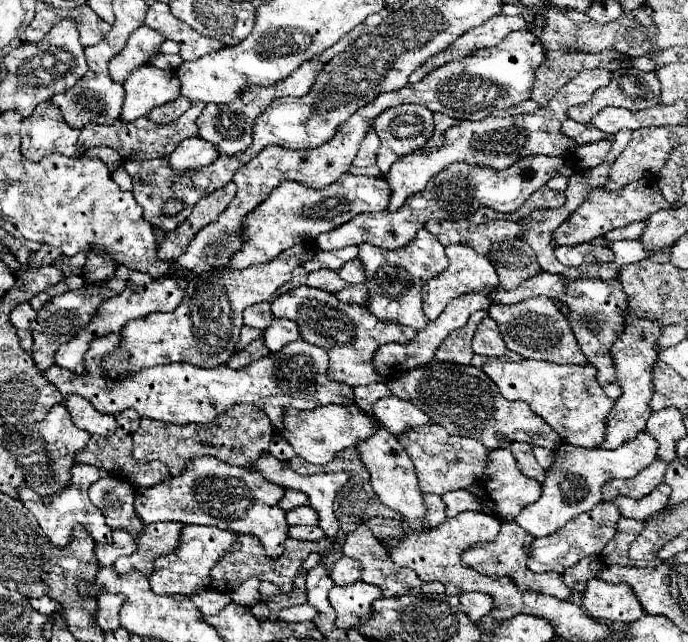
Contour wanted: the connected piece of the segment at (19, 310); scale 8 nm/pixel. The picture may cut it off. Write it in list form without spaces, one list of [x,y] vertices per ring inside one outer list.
[[[22,303],[20,307],[16,307],[16,311],[12,311],[10,321],[16,329],[28,329],[30,321],[36,319],[36,311],[30,307],[30,303]]]

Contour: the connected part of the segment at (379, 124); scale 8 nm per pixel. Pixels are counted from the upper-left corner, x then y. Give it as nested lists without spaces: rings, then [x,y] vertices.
[[[400,105],[400,107],[392,107],[384,113],[380,113],[374,121],[374,131],[376,135],[380,137],[382,145],[380,145],[380,151],[378,151],[378,167],[382,173],[386,173],[392,163],[396,159],[400,159],[402,155],[408,155],[420,147],[426,145],[428,137],[432,137],[432,131],[434,131],[434,119],[432,119],[432,111],[428,111],[426,107],[422,105]]]

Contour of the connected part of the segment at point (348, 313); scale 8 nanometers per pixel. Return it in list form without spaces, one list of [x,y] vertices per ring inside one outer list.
[[[306,285],[292,289],[288,293],[282,293],[276,301],[272,301],[272,313],[274,317],[296,321],[300,327],[302,339],[312,345],[322,347],[328,353],[330,357],[328,377],[336,381],[344,381],[350,387],[370,385],[376,381],[384,383],[386,379],[382,379],[382,375],[372,365],[376,349],[392,341],[412,341],[418,333],[412,327],[396,325],[390,321],[380,321],[362,305],[340,303],[334,295],[328,295],[326,291],[306,287]]]

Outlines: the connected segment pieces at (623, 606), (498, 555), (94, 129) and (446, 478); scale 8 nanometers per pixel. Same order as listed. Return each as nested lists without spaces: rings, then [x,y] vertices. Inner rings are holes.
[[[590,579],[584,591],[583,607],[588,615],[604,623],[632,623],[644,615],[634,591],[626,583],[608,583],[604,579]]]
[[[506,521],[506,523],[502,523],[496,541],[480,543],[480,547],[472,547],[472,549],[464,551],[464,565],[472,567],[478,573],[488,575],[488,577],[510,577],[520,591],[554,595],[558,599],[572,597],[572,589],[566,587],[566,583],[562,581],[562,577],[558,573],[554,573],[554,571],[550,571],[550,573],[534,573],[534,571],[530,571],[526,567],[526,559],[528,559],[528,555],[524,551],[526,541],[534,541],[534,537],[530,533],[526,533],[516,521]]]
[[[198,101],[198,103],[192,103],[190,109],[176,121],[172,121],[170,125],[158,125],[146,117],[140,117],[132,123],[124,123],[124,121],[116,121],[114,125],[84,125],[82,131],[80,131],[80,137],[78,137],[78,149],[86,151],[86,149],[92,149],[92,147],[112,147],[116,149],[124,159],[138,159],[138,161],[144,161],[144,159],[158,159],[158,157],[168,157],[184,139],[190,139],[190,137],[196,137],[198,135],[198,127],[196,127],[196,117],[202,113],[202,109],[206,107],[206,103]]]
[[[428,423],[416,429],[410,429],[398,437],[400,445],[404,451],[410,455],[416,473],[418,473],[418,485],[422,493],[436,493],[444,495],[448,491],[456,489],[466,489],[468,485],[476,483],[480,475],[484,475],[484,463],[486,455],[490,449],[486,449],[480,441],[476,439],[466,439],[466,437],[456,437],[450,435],[444,427],[436,423]]]

